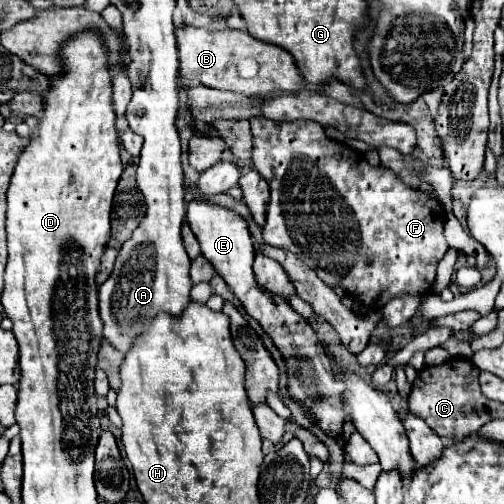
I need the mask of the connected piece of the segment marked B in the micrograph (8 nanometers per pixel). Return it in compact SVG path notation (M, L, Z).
M184 26L176 30L176 46L180 58L180 76L188 80L188 84L204 84L210 88L258 98L264 98L272 90L296 92L304 86L294 58L284 48L254 40L244 30L208 30Z

